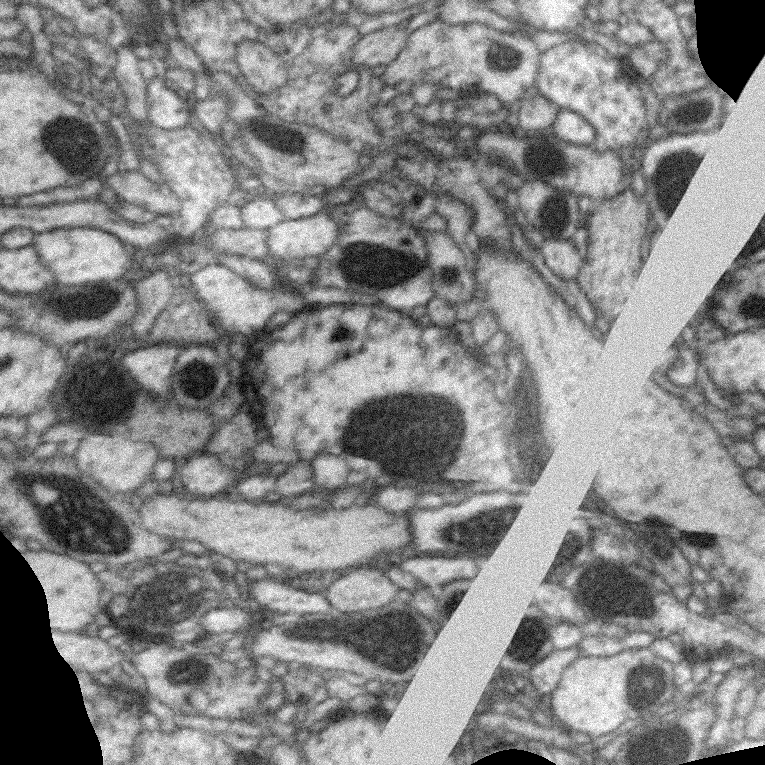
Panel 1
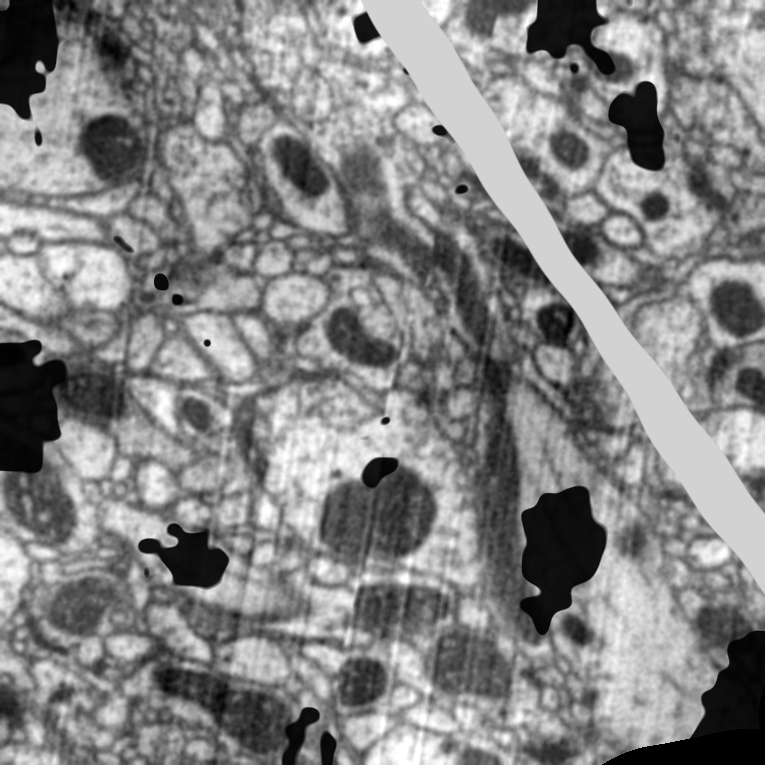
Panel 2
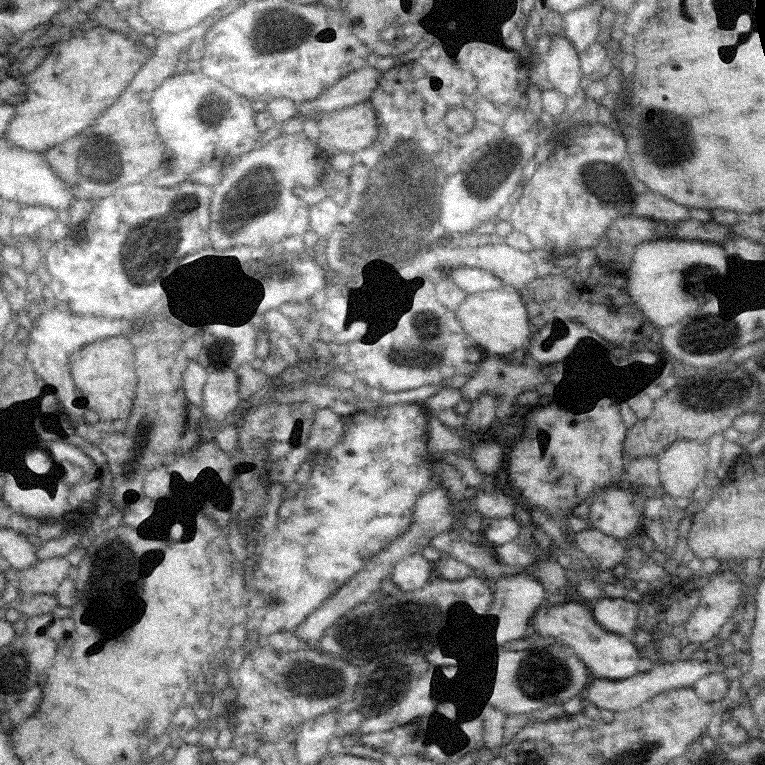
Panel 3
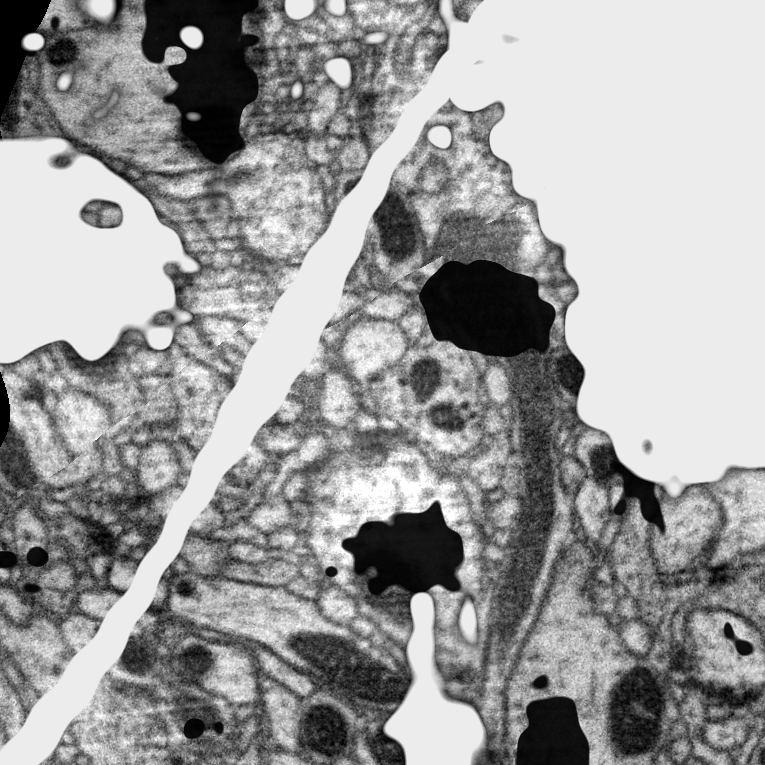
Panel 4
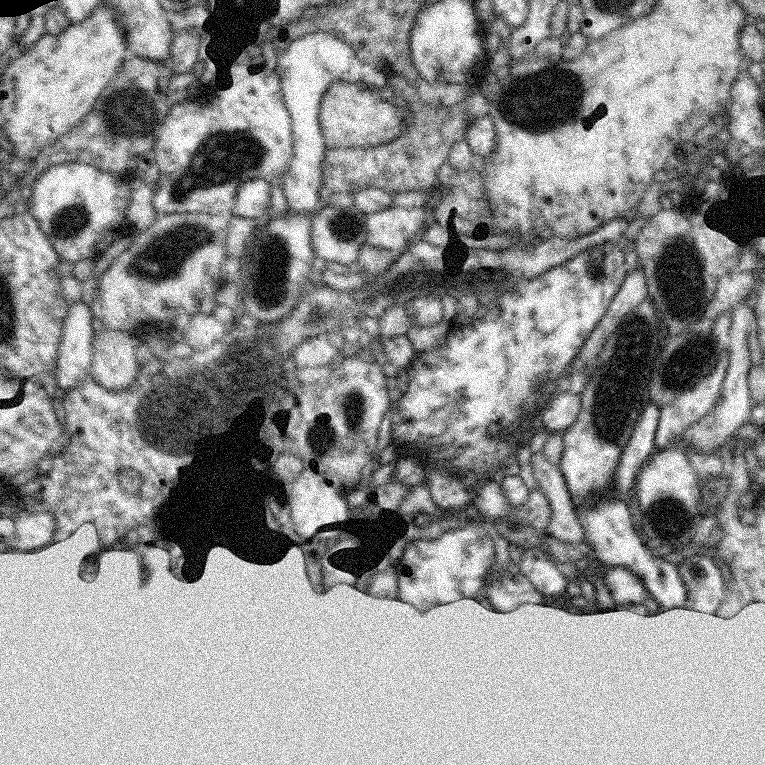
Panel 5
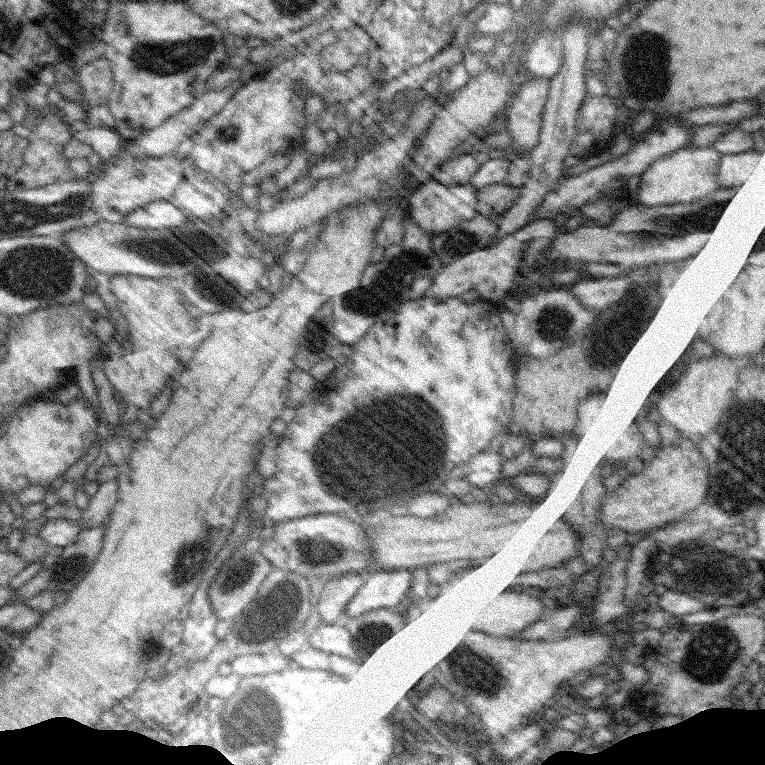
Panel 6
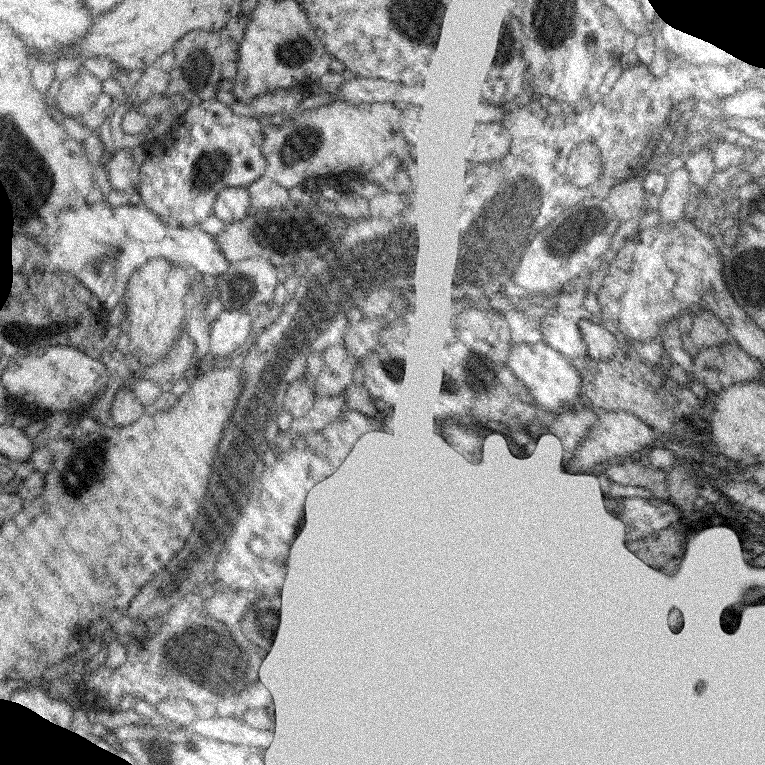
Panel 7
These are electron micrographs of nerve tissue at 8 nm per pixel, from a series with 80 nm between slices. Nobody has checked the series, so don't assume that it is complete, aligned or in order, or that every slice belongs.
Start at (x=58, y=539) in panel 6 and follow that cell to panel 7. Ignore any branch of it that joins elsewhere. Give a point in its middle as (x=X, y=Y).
(x=11, y=443)

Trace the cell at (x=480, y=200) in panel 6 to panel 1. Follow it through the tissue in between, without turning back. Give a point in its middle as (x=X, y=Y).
(x=185, y=254)

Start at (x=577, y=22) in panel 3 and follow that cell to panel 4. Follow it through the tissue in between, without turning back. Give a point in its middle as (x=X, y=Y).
(x=326, y=50)

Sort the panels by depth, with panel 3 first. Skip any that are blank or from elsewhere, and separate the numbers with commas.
3, 5, 4, 7, 2, 1, 6

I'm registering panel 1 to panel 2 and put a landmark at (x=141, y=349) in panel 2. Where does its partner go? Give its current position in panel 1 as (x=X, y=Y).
(x=145, y=316)

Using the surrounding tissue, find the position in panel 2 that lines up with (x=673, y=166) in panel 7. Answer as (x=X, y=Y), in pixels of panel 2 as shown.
(x=219, y=66)

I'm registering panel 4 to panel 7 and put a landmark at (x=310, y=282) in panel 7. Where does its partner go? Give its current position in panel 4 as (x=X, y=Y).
(x=554, y=414)

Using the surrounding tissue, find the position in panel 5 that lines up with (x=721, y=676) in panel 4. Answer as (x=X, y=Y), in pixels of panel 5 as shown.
(x=470, y=37)

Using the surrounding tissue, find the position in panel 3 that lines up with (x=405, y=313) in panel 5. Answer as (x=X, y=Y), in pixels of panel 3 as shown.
(x=298, y=406)

